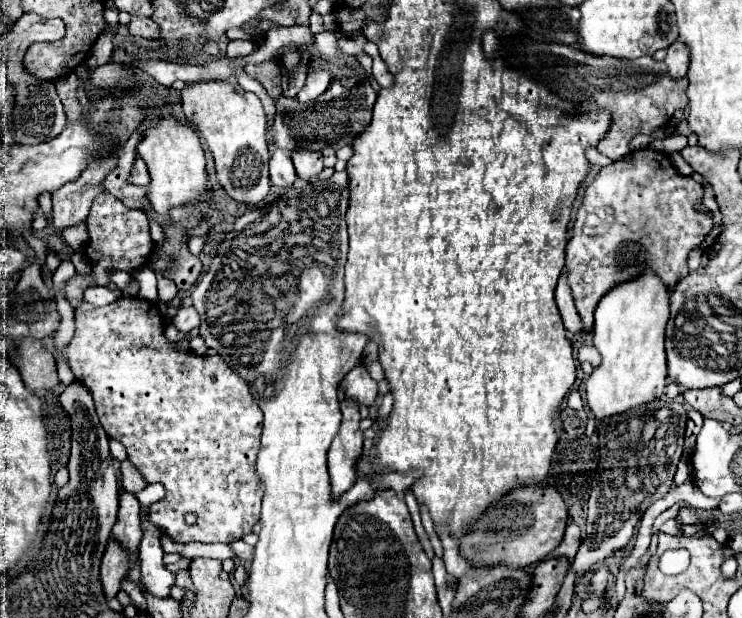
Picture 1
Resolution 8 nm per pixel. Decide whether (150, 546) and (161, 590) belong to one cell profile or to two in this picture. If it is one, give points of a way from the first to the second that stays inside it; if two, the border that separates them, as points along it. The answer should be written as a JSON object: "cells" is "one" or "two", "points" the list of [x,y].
{"cells":"one","points":[[152,568]]}

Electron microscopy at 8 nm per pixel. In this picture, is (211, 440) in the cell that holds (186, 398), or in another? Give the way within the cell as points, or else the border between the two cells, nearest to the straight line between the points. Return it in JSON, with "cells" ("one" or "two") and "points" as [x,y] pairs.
{"cells":"one","points":[[199,425]]}

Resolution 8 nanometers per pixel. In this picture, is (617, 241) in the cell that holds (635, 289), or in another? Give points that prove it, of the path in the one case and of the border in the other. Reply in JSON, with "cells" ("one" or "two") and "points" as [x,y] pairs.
{"cells":"two","points":[[608,294],[608,292],[612,291],[612,288],[628,283],[630,280],[636,280],[636,278],[642,277],[646,272],[654,273],[662,282]]}

